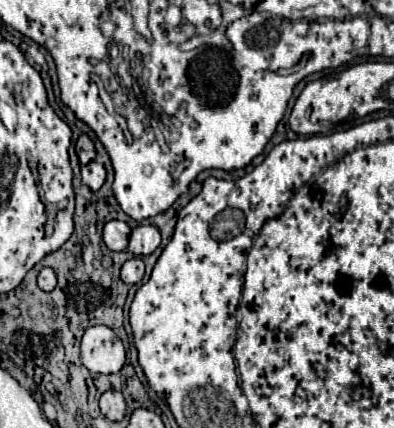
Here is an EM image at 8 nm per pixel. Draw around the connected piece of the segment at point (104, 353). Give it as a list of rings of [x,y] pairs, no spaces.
[[[105,325],[89,327],[81,339],[81,361],[91,373],[119,373],[125,363],[123,343]]]

